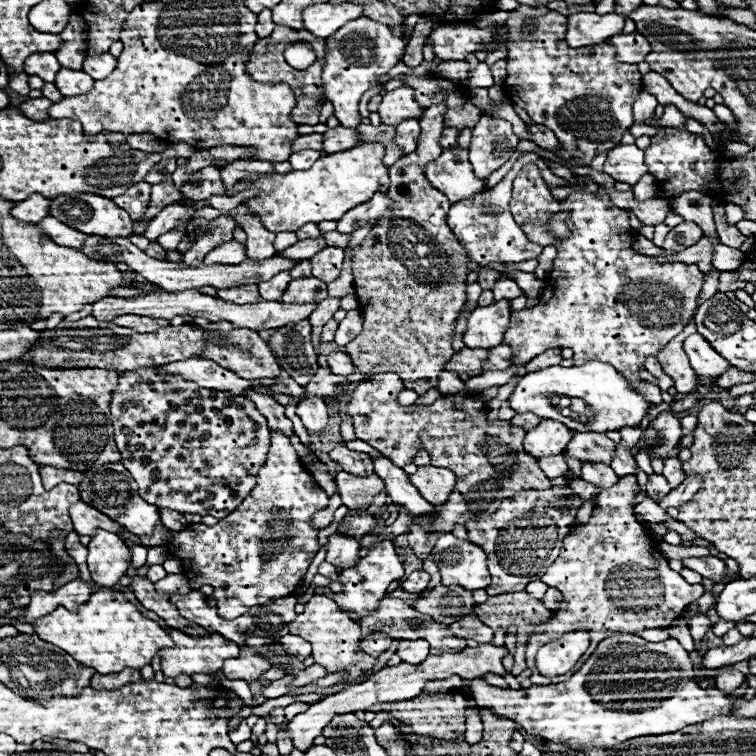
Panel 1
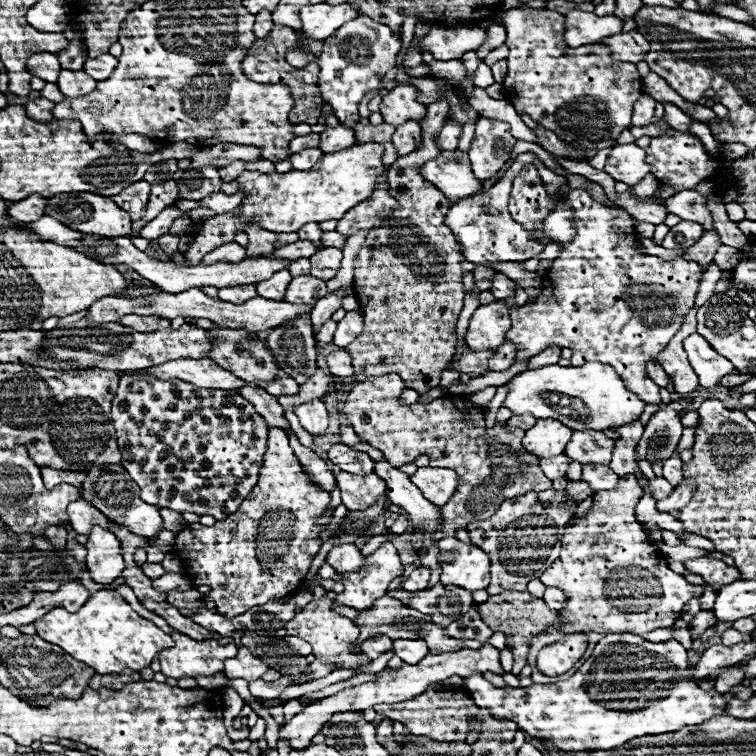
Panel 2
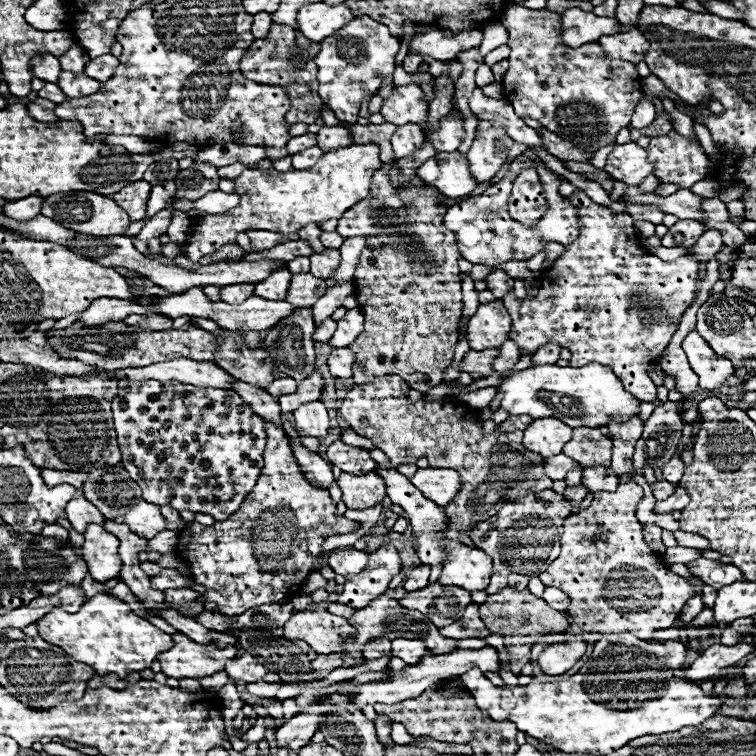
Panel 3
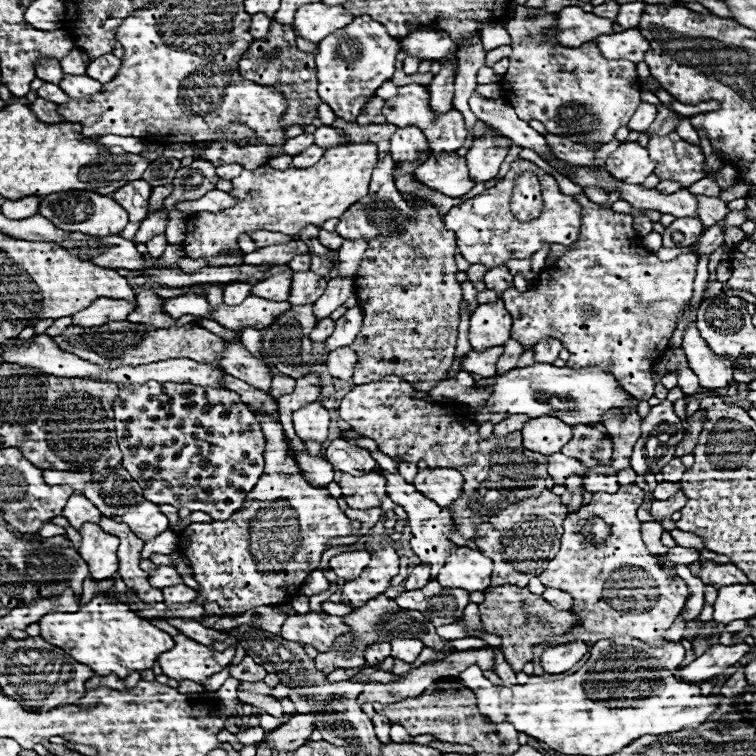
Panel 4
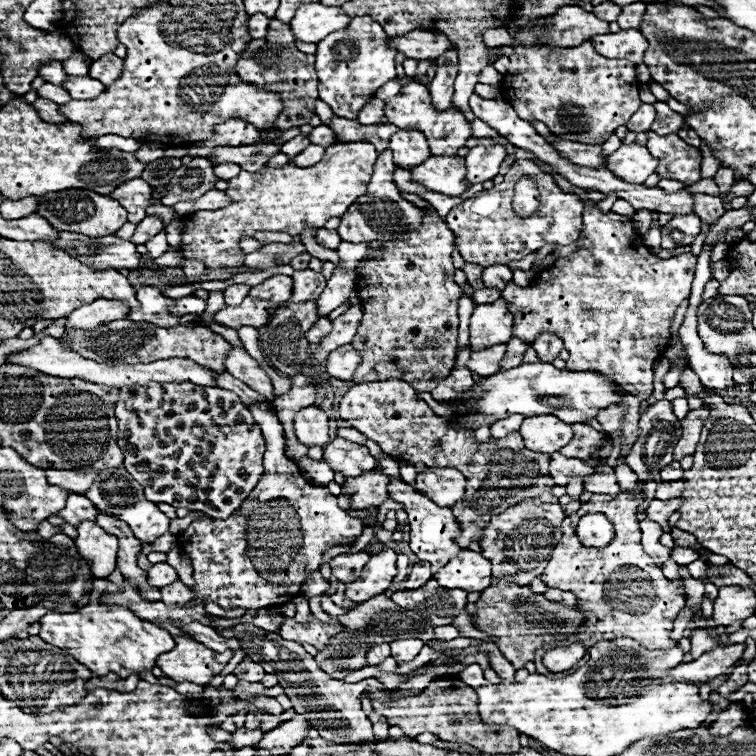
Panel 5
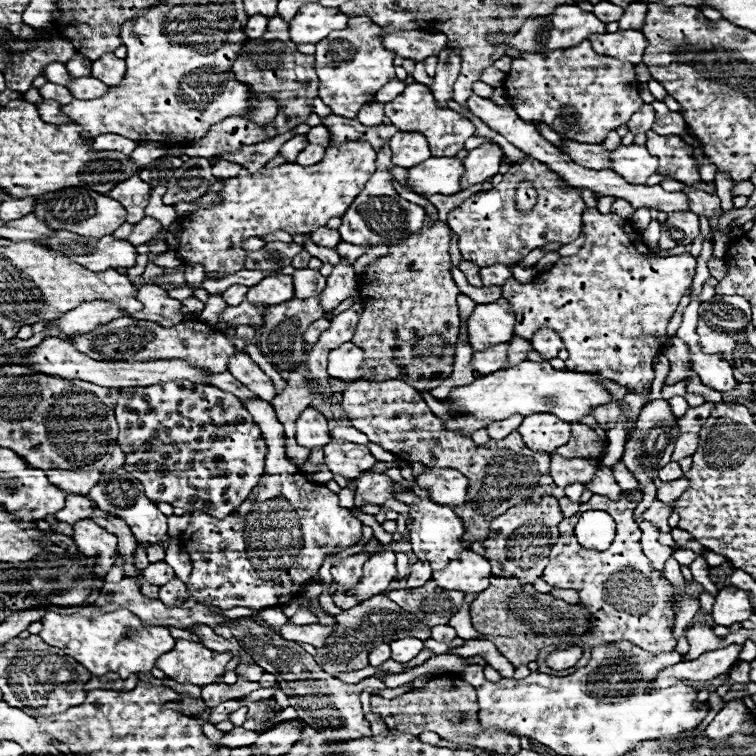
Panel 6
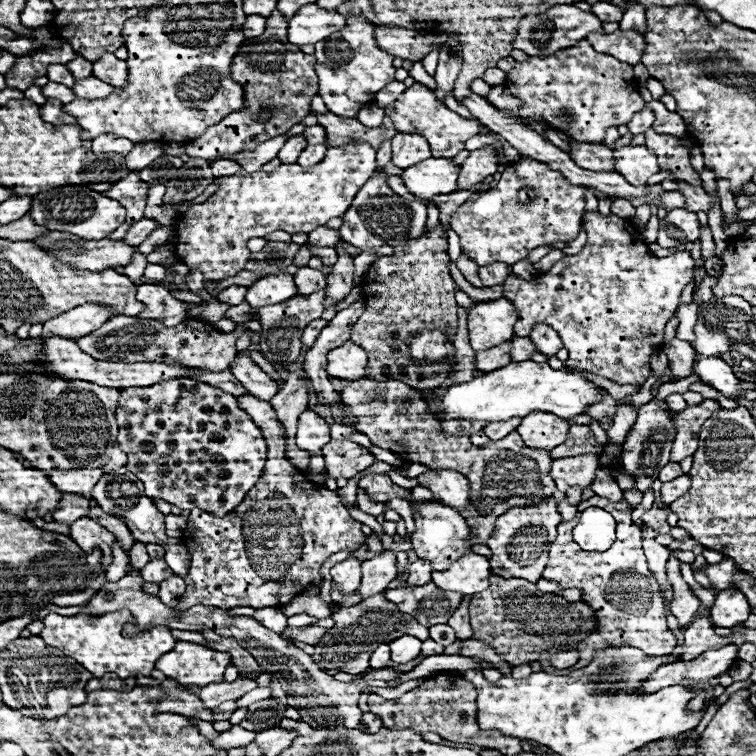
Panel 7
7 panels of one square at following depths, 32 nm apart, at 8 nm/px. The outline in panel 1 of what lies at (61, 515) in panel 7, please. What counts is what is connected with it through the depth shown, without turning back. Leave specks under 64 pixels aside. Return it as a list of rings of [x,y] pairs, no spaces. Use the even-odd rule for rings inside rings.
[[[76,502],[70,506],[70,518],[72,518],[72,524],[74,524],[74,532],[82,534],[82,536],[88,536],[92,534],[92,530],[96,528],[102,528],[102,530],[114,530],[118,532],[122,526],[118,522],[112,522],[106,514],[102,514],[100,510],[96,510],[94,506],[88,506],[86,502]]]

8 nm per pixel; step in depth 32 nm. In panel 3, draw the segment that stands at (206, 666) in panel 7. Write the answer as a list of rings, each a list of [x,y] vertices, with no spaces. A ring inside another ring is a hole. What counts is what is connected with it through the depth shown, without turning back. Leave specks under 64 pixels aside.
[[[174,634],[172,638],[176,646],[172,646],[172,650],[166,650],[158,658],[162,672],[168,678],[200,680],[224,670],[226,662],[236,656],[236,646],[218,650],[214,644],[198,644],[184,634]]]

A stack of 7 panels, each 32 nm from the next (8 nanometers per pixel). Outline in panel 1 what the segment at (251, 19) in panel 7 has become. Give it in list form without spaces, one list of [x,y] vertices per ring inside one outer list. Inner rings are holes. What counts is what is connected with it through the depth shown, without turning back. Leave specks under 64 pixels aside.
[[[262,10],[258,14],[258,22],[256,22],[256,34],[258,34],[258,38],[266,38],[268,34],[272,34],[272,30],[274,30],[272,10]]]

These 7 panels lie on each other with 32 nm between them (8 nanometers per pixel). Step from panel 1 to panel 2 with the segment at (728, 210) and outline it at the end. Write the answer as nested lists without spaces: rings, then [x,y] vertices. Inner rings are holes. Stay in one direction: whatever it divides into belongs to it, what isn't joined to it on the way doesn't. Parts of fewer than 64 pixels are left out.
[[[730,202],[725,204],[725,208],[730,221],[738,223],[745,219],[745,212],[741,204]]]

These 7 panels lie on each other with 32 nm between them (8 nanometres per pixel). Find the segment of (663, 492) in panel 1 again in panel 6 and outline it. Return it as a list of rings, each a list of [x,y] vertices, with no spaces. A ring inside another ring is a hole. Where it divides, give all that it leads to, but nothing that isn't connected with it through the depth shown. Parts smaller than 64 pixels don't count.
[[[678,478],[676,482],[662,482],[662,486],[658,488],[658,500],[674,502],[676,498],[680,498],[680,494],[684,494],[686,488],[688,488],[688,478]]]

